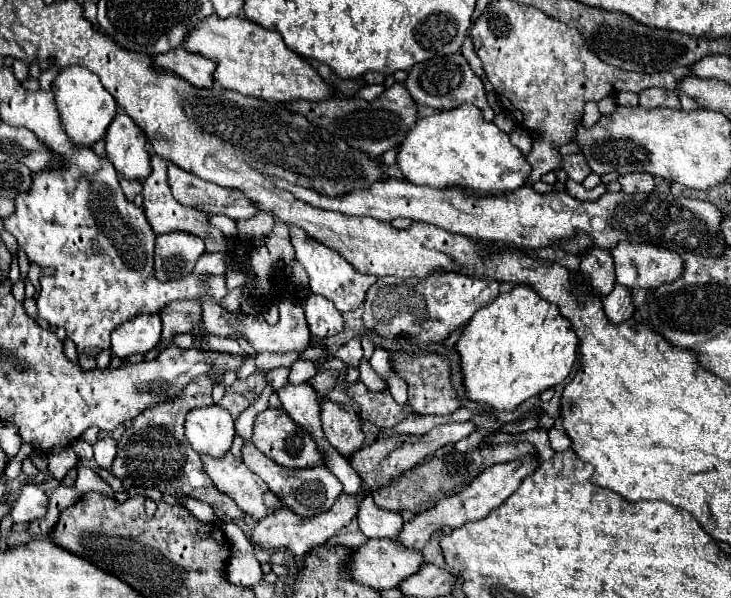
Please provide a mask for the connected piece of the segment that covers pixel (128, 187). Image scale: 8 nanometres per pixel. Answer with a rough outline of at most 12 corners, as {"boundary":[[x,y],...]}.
{"boundary":[[120,180],[122,192],[130,202],[142,192],[142,182]]}

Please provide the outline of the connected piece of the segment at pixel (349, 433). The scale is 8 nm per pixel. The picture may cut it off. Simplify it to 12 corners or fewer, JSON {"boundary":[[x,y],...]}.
{"boundary":[[320,404],[326,440],[346,458],[364,444],[350,404]]}

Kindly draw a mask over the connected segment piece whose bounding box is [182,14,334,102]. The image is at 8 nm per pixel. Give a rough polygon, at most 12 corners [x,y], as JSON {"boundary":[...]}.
{"boundary":[[212,14],[182,46],[226,90],[276,102],[334,88],[278,32]]}

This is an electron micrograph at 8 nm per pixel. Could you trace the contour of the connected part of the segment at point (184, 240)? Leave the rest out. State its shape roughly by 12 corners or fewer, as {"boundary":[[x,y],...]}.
{"boundary":[[188,232],[156,236],[158,280],[188,276],[204,240]]}

